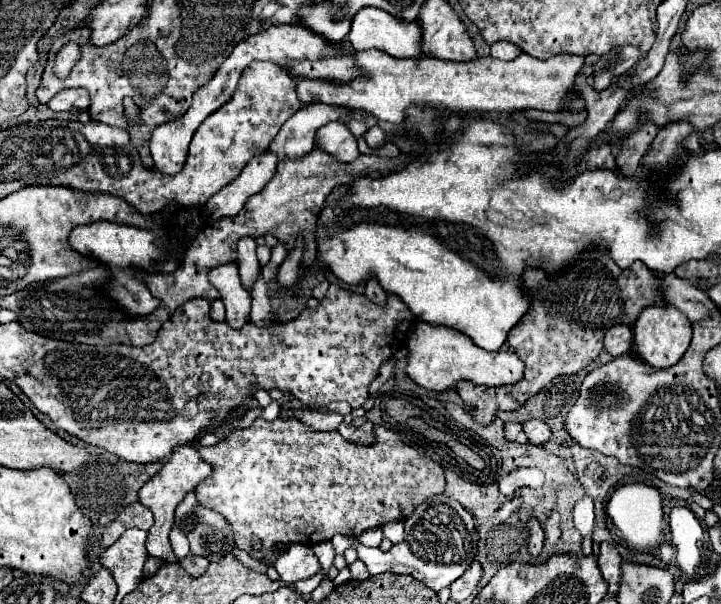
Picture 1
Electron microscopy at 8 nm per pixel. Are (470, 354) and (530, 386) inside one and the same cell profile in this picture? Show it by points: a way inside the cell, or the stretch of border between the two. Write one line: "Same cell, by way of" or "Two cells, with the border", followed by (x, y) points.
Two cells, with the border (456, 387), (463, 381), (483, 387), (514, 385), (522, 381), (525, 372), (524, 361), (507, 347)

